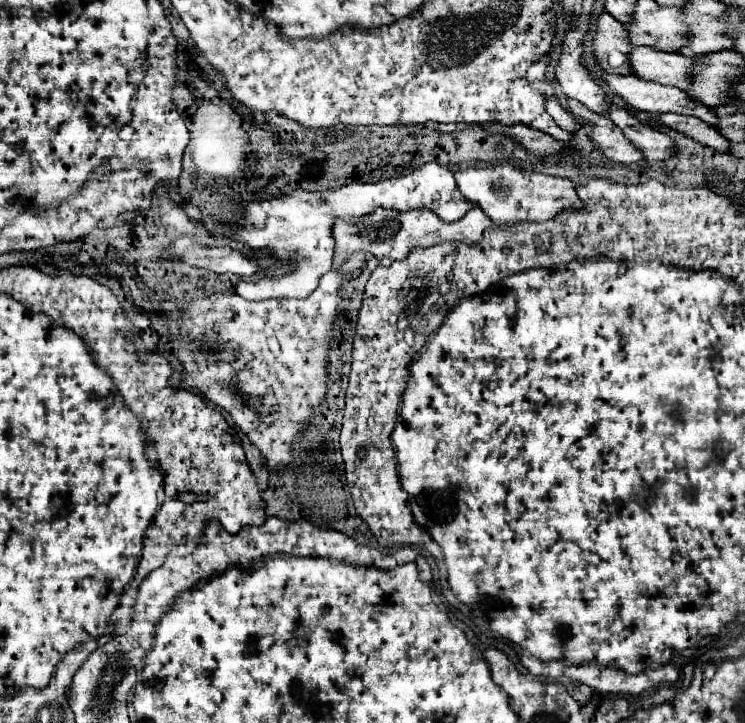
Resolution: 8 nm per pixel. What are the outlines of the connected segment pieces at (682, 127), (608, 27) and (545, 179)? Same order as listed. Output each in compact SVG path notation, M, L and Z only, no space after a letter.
M659 113L657 115L657 121L701 145L707 145L707 147L713 147L715 151L725 151L727 153L727 145L729 141L723 139L713 125L709 123L703 123L701 119L697 117L687 117L687 115L677 115L677 113Z
M601 13L597 31L593 33L595 61L611 73L629 75L631 71L627 71L627 51L631 51L631 43L627 43L627 35L623 35L623 25L611 15Z
M495 165L485 169L457 169L455 181L461 195L479 205L495 225L515 223L515 221L549 221L563 207L583 207L575 193L575 185L569 179L543 175L517 165Z

